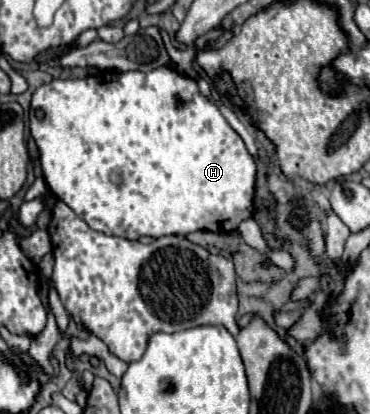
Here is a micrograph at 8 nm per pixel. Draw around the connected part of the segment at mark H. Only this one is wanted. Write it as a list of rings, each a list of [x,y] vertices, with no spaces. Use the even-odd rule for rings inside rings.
[[[157,68],[151,72],[99,72],[95,76],[85,78],[67,78],[67,80],[51,80],[49,84],[39,86],[33,92],[31,100],[31,136],[37,142],[39,158],[43,166],[45,180],[51,188],[51,192],[63,200],[81,220],[87,222],[87,226],[95,232],[103,232],[109,236],[121,236],[129,240],[137,240],[141,236],[161,238],[169,234],[187,236],[197,230],[209,230],[219,234],[231,234],[239,228],[243,220],[253,218],[253,214],[259,210],[257,196],[255,196],[255,182],[257,182],[257,164],[253,156],[249,154],[243,138],[229,126],[229,122],[223,118],[217,106],[213,106],[201,92],[193,78],[183,76],[171,68]],[[183,98],[185,106],[177,106],[175,100]],[[33,110],[43,110],[43,118],[33,118]],[[113,172],[119,172],[119,178],[113,180]]]

